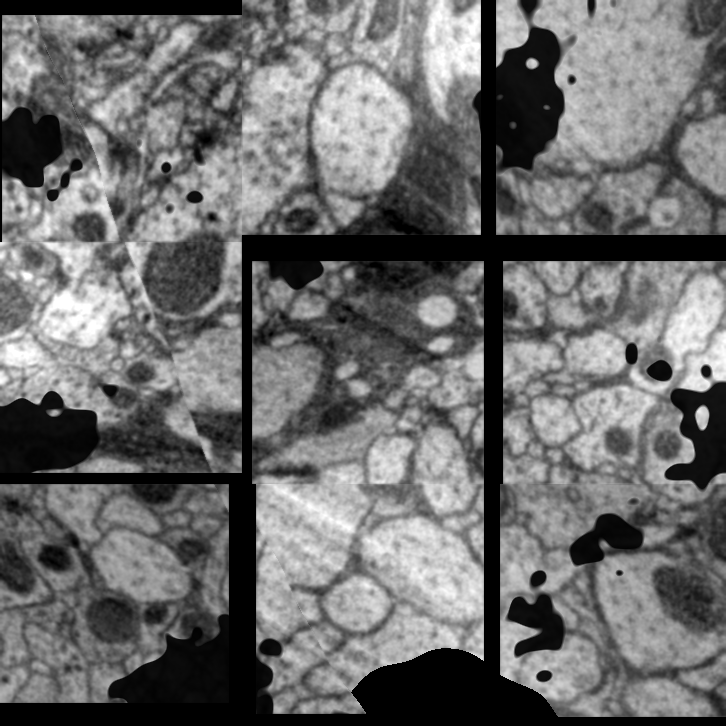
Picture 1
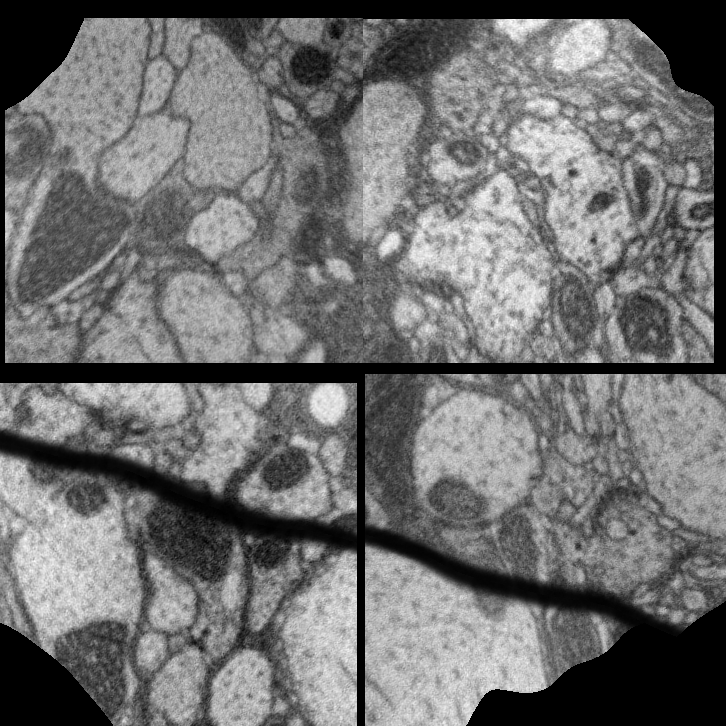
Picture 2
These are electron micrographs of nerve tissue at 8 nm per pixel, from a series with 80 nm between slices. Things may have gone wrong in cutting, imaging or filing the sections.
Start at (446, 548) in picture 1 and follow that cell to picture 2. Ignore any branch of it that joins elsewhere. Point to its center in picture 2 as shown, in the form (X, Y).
(153, 147)

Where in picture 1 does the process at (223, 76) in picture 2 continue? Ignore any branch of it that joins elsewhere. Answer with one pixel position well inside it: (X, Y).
(300, 529)

